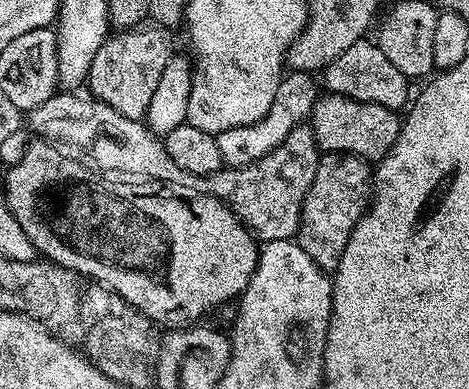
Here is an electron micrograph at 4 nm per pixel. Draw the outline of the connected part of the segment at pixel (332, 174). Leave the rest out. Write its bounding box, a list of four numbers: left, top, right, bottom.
[296,151,372,273]

